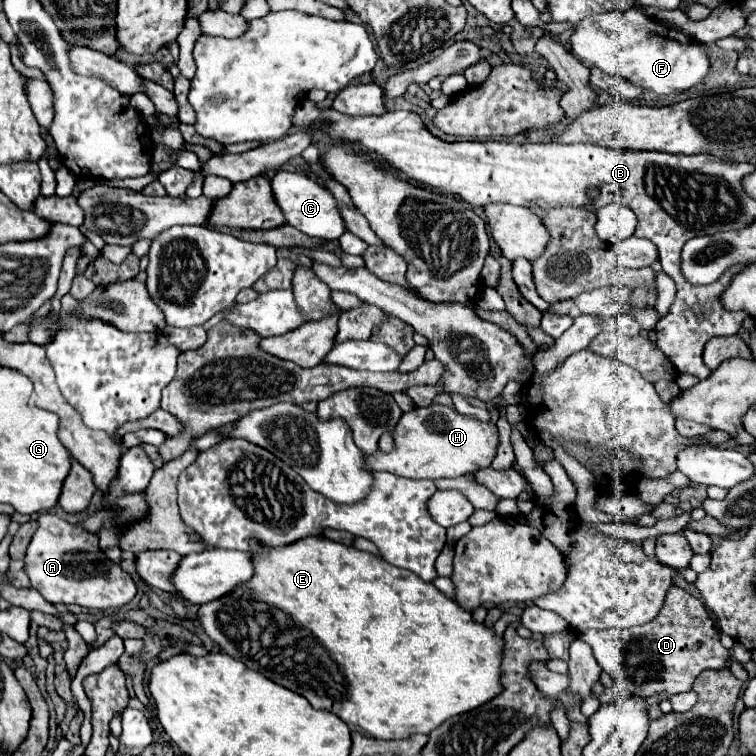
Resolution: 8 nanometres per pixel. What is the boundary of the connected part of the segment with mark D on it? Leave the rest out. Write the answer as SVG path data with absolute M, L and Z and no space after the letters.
M676 585L668 591L660 615L650 623L630 629L584 631L580 637L592 647L598 665L608 671L618 685L628 693L640 693L642 697L662 691L668 695L690 691L700 671L726 667L730 655L730 651L720 643L720 635L704 605Z

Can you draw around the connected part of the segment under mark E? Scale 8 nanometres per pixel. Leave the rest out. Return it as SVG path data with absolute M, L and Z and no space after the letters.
M306 537L304 541L296 541L296 545L286 545L284 549L256 549L256 557L252 563L256 569L252 581L238 587L236 591L232 591L228 597L220 601L202 605L198 619L206 635L214 643L218 643L224 653L242 661L248 669L262 673L270 681L306 697L314 709L330 711L336 717L340 717L344 723L360 727L374 739L390 741L390 739L406 739L414 733L428 735L430 731L440 727L446 719L472 711L502 693L504 687L500 681L502 679L500 663L504 657L504 639L498 637L494 629L486 627L484 623L476 623L470 611L460 609L460 605L456 605L454 599L446 597L432 583L420 581L414 573L396 569L394 565L386 563L382 557L376 557L366 551L358 551L356 547L346 547L342 543L328 541L326 537Z

